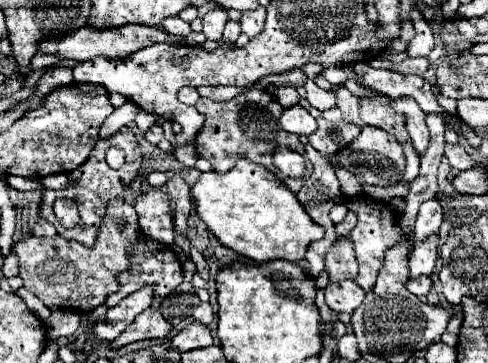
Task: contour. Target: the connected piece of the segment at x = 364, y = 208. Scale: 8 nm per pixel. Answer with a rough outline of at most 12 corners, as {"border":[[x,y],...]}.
{"border":[[364,195],[336,203],[358,215],[348,233],[360,263],[354,281],[372,291],[384,251],[402,237],[398,213]]}

